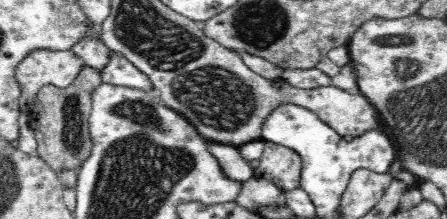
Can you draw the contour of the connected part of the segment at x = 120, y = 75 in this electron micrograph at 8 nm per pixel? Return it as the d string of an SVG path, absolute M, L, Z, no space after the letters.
M113 52L111 64L100 71L102 83L110 83L115 86L134 87L148 90L153 83L147 75L144 75L135 65L120 54Z

